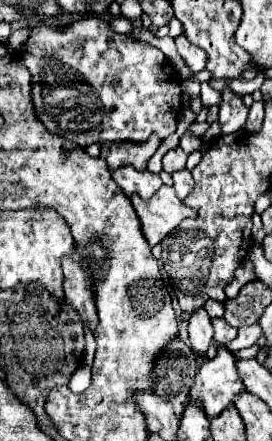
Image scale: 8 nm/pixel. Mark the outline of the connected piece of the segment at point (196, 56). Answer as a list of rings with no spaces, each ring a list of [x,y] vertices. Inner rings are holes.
[[[176,36],[174,40],[176,40],[176,48],[178,48],[180,56],[184,58],[184,62],[186,62],[194,72],[204,70],[204,66],[206,66],[206,52],[202,52],[202,48],[190,44],[190,42],[186,40],[186,36]]]

